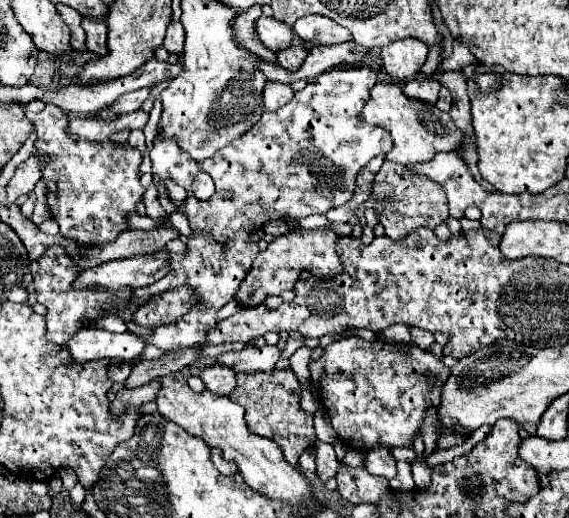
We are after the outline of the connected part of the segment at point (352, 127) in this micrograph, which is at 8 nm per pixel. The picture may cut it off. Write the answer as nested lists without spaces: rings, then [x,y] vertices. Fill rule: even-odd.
[[[336,68],[324,72],[316,76],[316,80],[310,80],[304,90],[296,92],[286,106],[276,112],[264,112],[248,132],[204,162],[192,160],[188,152],[176,144],[176,138],[156,138],[150,150],[154,186],[166,186],[166,178],[172,178],[188,190],[188,198],[176,208],[188,218],[192,234],[188,236],[184,254],[170,254],[170,270],[160,282],[134,290],[124,310],[114,304],[108,314],[120,316],[132,334],[162,350],[176,352],[180,348],[200,346],[204,336],[216,326],[216,312],[232,300],[240,280],[260,252],[252,234],[270,220],[326,214],[346,204],[356,190],[358,172],[374,156],[394,148],[386,128],[372,126],[362,118],[362,106],[374,82],[376,72],[370,68]],[[198,170],[206,170],[216,182],[216,192],[208,200],[198,200],[190,190]],[[182,284],[196,288],[200,296],[200,304],[192,308],[184,320],[154,330],[130,324],[130,314],[148,296]]]

